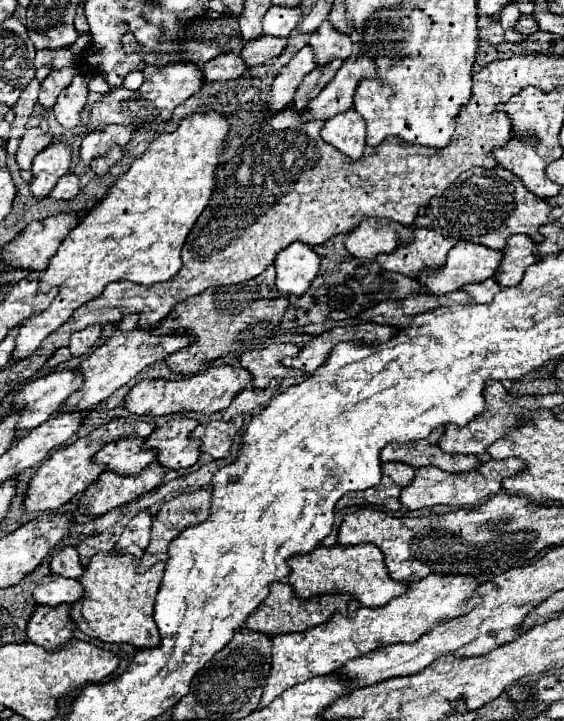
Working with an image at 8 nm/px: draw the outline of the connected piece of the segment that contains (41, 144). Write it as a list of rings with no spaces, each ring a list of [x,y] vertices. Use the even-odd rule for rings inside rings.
[[[29,128],[25,132],[25,136],[21,138],[19,142],[19,148],[17,148],[17,164],[21,170],[31,170],[31,162],[33,158],[53,142],[53,136],[51,132],[43,132],[41,128]]]

